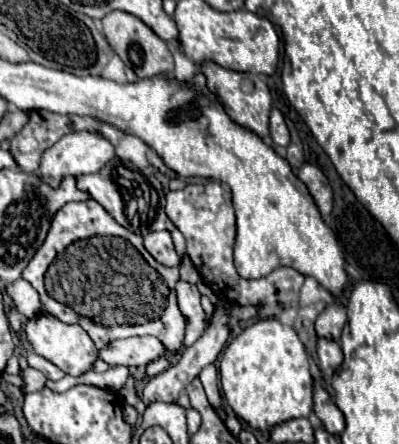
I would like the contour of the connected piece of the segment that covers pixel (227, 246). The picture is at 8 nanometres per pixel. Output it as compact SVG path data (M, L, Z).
M204 182L204 184L188 184L184 190L166 194L166 214L172 224L186 238L186 252L200 272L200 276L218 290L218 298L226 302L234 302L240 306L260 306L260 318L274 318L286 308L296 308L300 300L300 288L304 284L304 276L294 268L276 268L268 276L260 280L242 278L232 262L232 248L236 236L236 216L232 206L232 194L228 186L220 182Z

